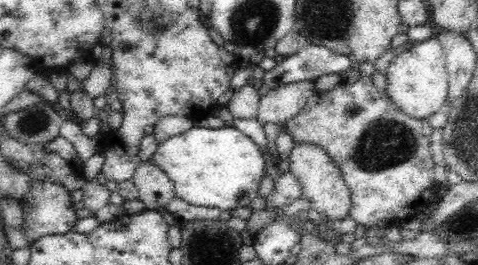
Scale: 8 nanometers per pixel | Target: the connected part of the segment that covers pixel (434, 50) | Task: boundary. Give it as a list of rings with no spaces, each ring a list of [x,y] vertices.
[[[427,38],[425,42],[413,43],[409,50],[398,53],[389,64],[386,77],[386,95],[407,116],[428,119],[444,108],[449,88],[449,73],[445,52],[439,39]]]

